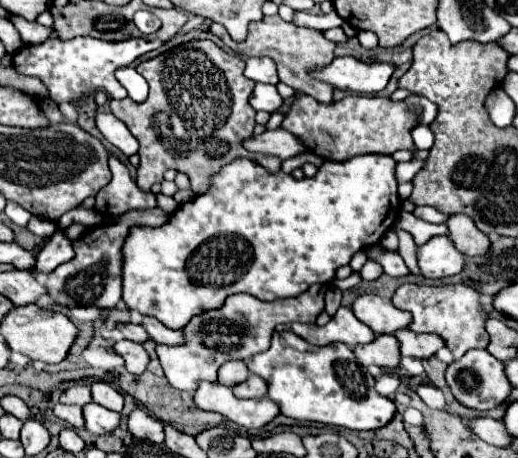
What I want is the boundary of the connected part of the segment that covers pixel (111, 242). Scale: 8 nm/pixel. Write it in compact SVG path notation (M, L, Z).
M159 207L155 209L133 209L123 213L111 225L99 225L89 229L81 239L75 241L75 257L45 277L45 287L49 295L65 307L87 307L97 305L103 309L113 309L121 301L121 269L123 269L123 243L129 229L135 225L159 227L169 219Z

